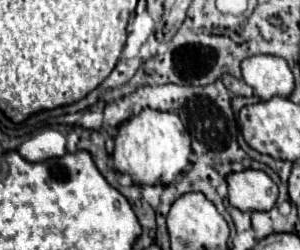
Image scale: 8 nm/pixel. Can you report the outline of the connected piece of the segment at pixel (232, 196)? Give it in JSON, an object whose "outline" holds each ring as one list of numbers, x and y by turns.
{"outline":[[243,170,227,176,229,202,243,212,267,212,275,206,277,184,261,170]]}

